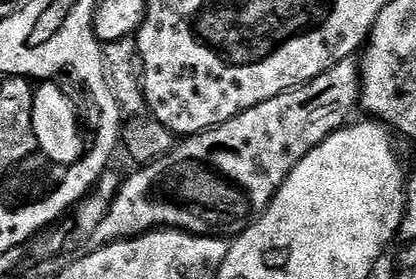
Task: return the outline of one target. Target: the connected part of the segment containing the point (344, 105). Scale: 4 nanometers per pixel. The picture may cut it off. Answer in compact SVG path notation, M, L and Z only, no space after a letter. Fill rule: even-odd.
M356 58L344 59L339 61L331 69L327 69L319 77L312 79L310 83L304 83L301 87L294 87L292 91L284 91L282 95L277 95L273 99L263 101L259 105L255 105L251 109L247 109L243 113L239 113L235 117L231 117L231 121L221 123L217 127L213 127L210 131L201 131L197 135L191 135L182 138L172 149L171 153L167 153L163 157L159 157L159 161L154 163L146 163L136 168L130 179L126 178L122 182L117 196L113 198L113 204L107 209L107 217L103 217L103 221L99 221L99 227L93 231L91 236L92 242L97 245L107 243L118 243L120 239L133 239L137 235L146 235L149 231L158 229L172 229L175 231L188 231L191 235L212 235L214 237L236 237L268 207L269 203L277 196L278 189L283 185L283 181L287 181L290 173L299 165L299 161L303 161L303 157L307 157L307 153L311 153L311 149L315 149L324 141L328 135L333 135L340 131L342 127L350 122L349 114L353 111L353 106L358 106L361 97L361 68Z

